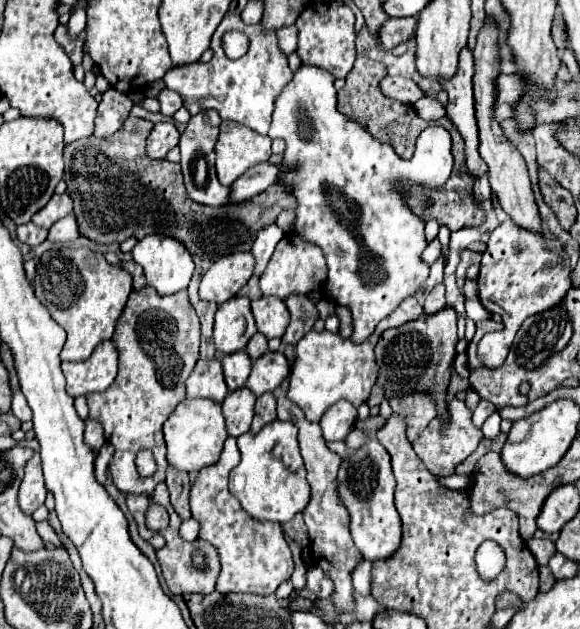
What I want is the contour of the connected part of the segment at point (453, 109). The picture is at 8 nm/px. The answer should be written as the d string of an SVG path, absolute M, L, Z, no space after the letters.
M466 46L460 52L460 64L452 80L440 80L442 88L448 92L450 100L446 106L446 116L456 124L460 134L466 140L466 162L474 178L486 172L486 164L478 154L478 126L474 116L474 94L472 94L472 76L474 76L474 56Z

